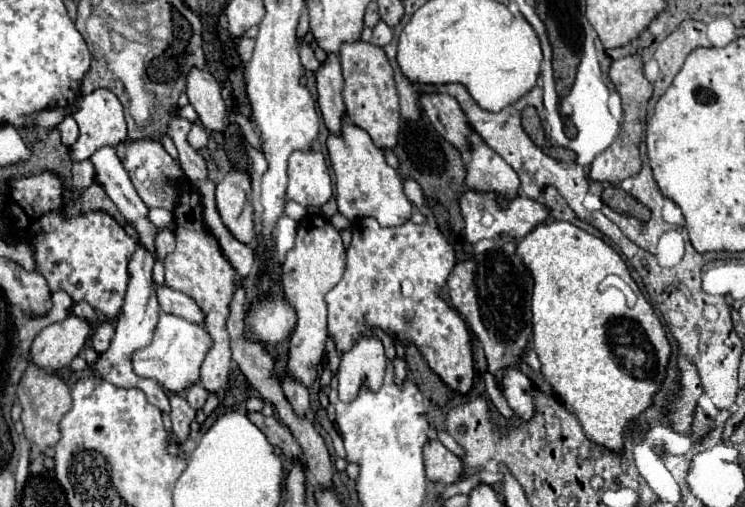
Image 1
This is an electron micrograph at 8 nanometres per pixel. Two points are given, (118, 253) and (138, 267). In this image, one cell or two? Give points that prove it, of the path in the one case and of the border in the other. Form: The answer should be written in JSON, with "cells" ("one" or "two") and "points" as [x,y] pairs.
{"cells":"two","points":[[116,321],[121,315],[122,307],[125,305],[126,287],[129,285],[130,255],[134,254],[139,244]]}

